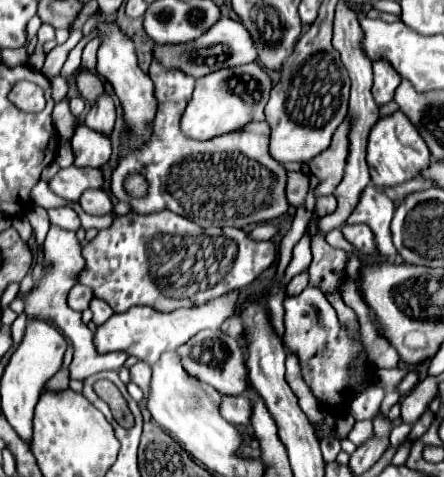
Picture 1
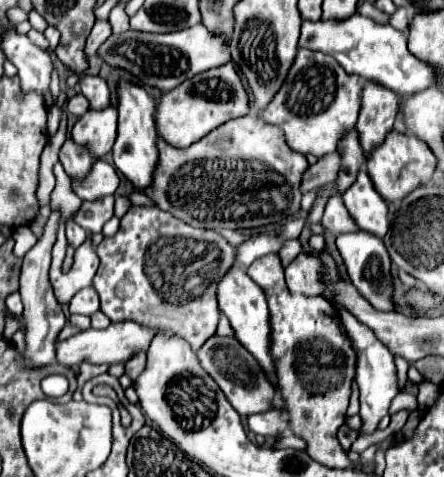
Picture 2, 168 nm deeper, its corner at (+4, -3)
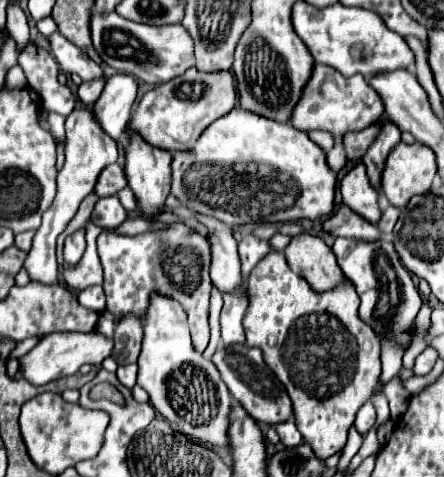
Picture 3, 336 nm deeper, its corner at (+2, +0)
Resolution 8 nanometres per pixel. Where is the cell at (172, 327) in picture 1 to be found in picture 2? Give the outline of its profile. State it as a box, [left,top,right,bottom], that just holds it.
[56,322,158,368]

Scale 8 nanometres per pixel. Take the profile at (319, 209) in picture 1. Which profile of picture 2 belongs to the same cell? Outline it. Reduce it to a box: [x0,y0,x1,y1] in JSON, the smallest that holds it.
[321,196,356,234]

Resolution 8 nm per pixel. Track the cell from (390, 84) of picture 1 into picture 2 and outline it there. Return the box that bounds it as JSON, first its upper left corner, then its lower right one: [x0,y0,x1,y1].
[356,82,398,156]

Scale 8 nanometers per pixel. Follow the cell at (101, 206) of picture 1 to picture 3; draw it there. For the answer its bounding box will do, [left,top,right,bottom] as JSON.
[90,195,128,229]

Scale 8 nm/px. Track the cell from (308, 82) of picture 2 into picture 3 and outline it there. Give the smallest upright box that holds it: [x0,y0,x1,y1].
[290,63,384,137]

